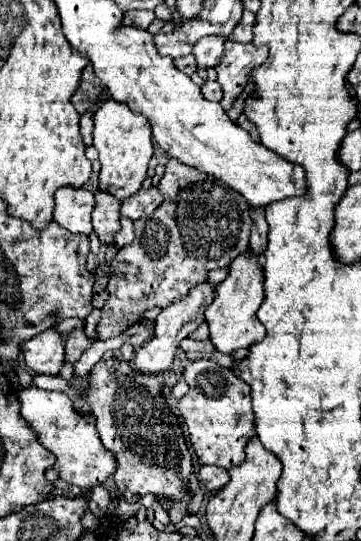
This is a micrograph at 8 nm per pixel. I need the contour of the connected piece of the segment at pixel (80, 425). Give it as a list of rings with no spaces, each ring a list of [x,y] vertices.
[[[40,388],[20,390],[22,416],[28,420],[30,428],[38,434],[38,440],[56,456],[54,470],[62,480],[80,486],[94,488],[100,486],[116,470],[116,458],[108,452],[96,430],[96,418],[92,414],[80,414],[74,410],[70,398],[62,392],[48,392]]]

